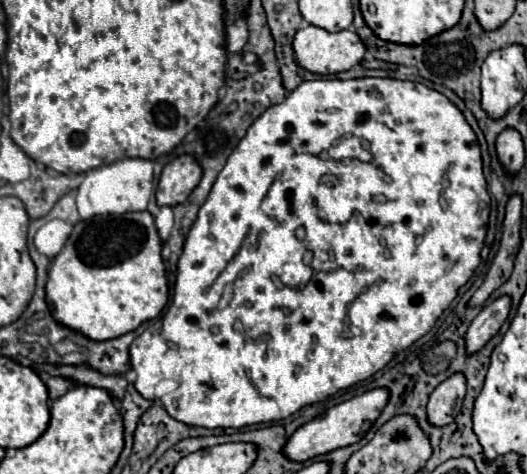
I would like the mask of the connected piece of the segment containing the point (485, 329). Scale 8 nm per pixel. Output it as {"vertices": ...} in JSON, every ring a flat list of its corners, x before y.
{"vertices":[[499,296,491,304,487,304,471,322,465,342,467,342,467,352,477,352,481,350,501,328,501,324,507,320,511,310,511,298,509,296]]}

